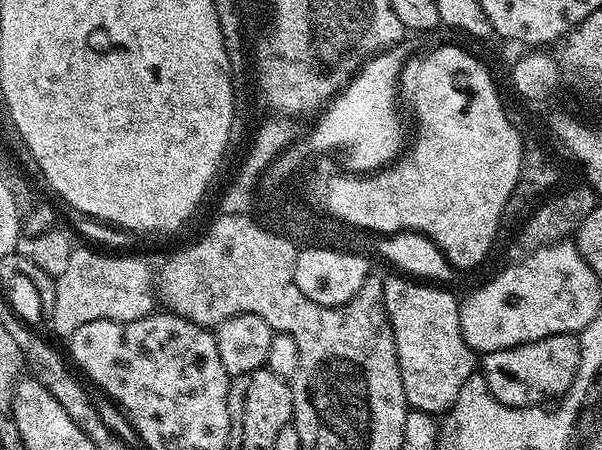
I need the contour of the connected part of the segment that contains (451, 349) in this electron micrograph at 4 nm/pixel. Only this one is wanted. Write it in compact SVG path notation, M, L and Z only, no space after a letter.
M394 277L383 279L384 303L394 332L406 400L411 409L433 416L443 415L458 400L462 384L478 370L477 351L468 347L462 336L460 302L443 285Z

